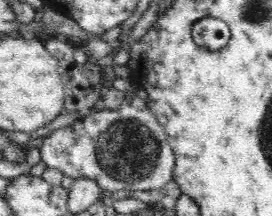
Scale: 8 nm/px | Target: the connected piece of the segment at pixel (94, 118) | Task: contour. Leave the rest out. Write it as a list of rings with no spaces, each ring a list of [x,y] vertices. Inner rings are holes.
[[[129,91],[116,110],[94,111],[82,119],[76,119],[66,127],[56,129],[40,145],[40,161],[50,169],[58,169],[63,175],[89,177],[98,183],[102,190],[111,192],[119,189],[152,191],[164,187],[173,179],[175,155],[160,127],[156,116],[148,108],[147,102],[136,93]]]

